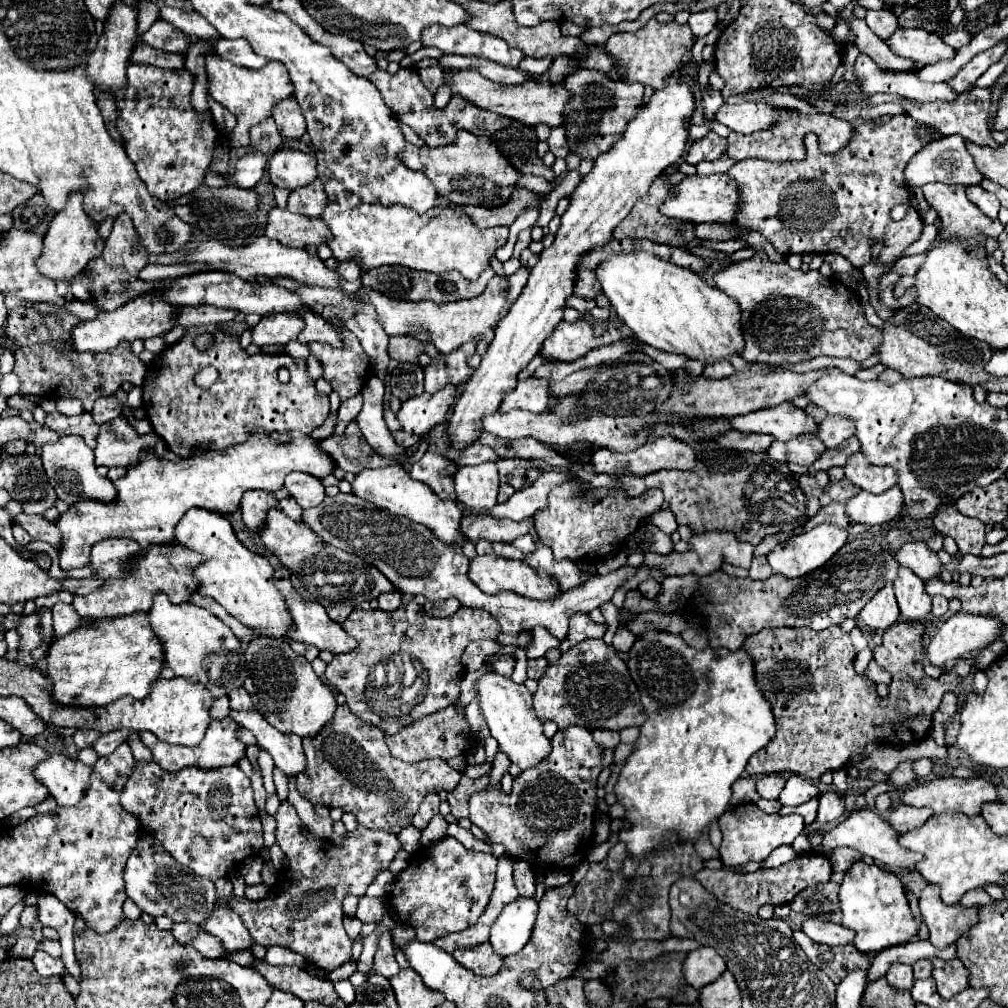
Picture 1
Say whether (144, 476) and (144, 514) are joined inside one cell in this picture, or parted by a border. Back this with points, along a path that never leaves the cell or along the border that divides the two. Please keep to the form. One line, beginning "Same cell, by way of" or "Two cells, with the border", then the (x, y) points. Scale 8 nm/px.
Same cell, by way of (154, 494)

